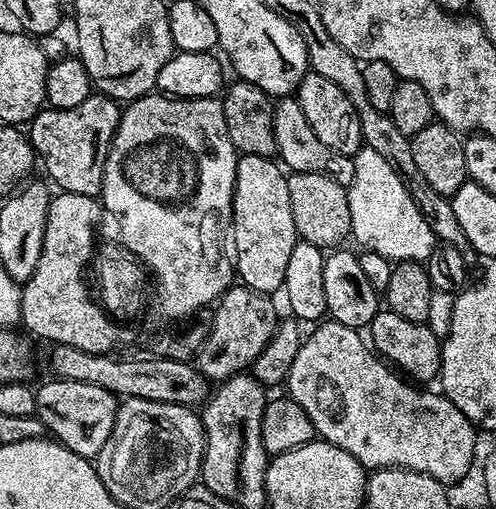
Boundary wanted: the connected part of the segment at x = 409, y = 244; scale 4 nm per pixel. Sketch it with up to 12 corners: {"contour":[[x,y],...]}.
{"contour":[[361,147],[348,186],[351,235],[393,262],[437,244],[402,178]]}

